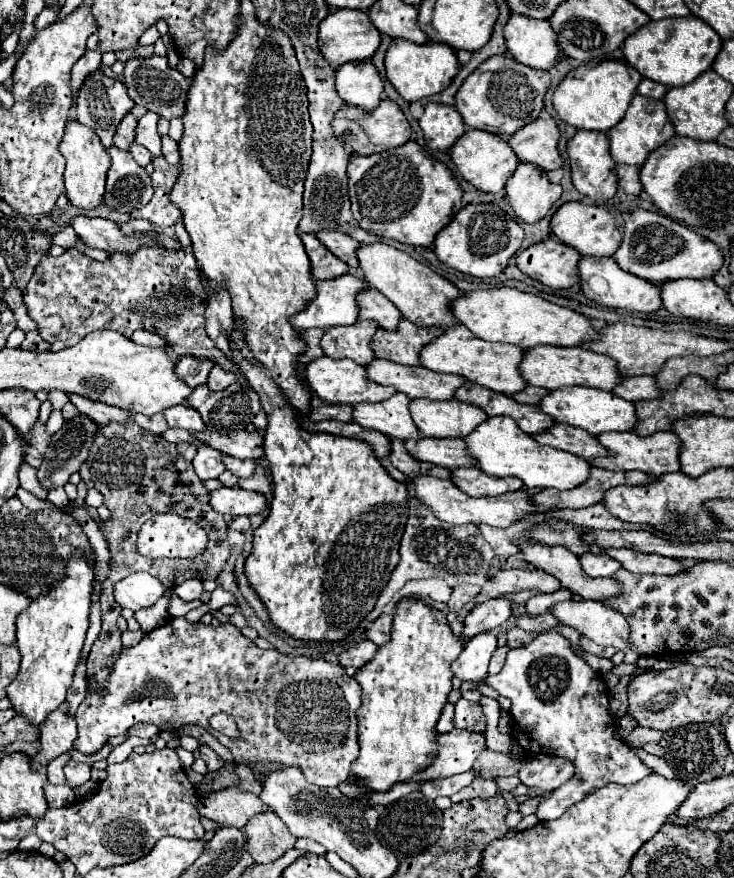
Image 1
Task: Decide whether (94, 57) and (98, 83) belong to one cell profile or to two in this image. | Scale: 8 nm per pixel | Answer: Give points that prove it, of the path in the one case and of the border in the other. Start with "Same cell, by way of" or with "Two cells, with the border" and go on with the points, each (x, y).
Two cells, with the border (74, 101), (76, 101), (81, 86), (83, 86), (85, 80), (88, 80), (88, 77), (90, 75), (93, 75), (95, 72), (101, 71)

